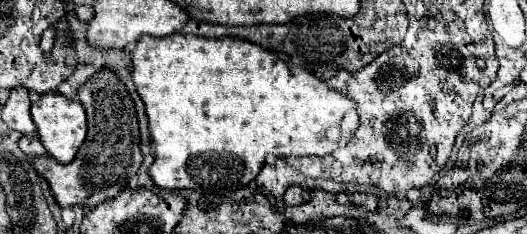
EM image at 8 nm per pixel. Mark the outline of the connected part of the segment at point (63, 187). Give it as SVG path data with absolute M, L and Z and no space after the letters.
M97 73L79 89L77 97L87 113L87 137L77 157L67 165L59 165L49 155L43 155L33 159L33 167L37 175L49 183L59 207L91 209L107 199L113 199L127 187L127 181L137 173L143 155L139 151L139 125L135 105L115 73Z

